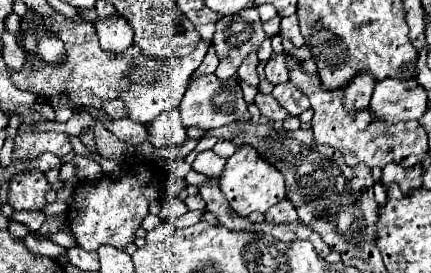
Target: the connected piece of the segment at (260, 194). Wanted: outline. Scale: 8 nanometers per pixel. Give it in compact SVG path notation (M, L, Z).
M252 146L238 148L226 160L226 166L224 166L222 174L220 174L220 188L222 188L224 196L226 196L226 200L230 202L230 208L238 216L248 216L254 210L266 212L270 206L274 206L274 204L278 204L280 200L286 198L284 176L274 166L270 166L266 160L262 160Z

